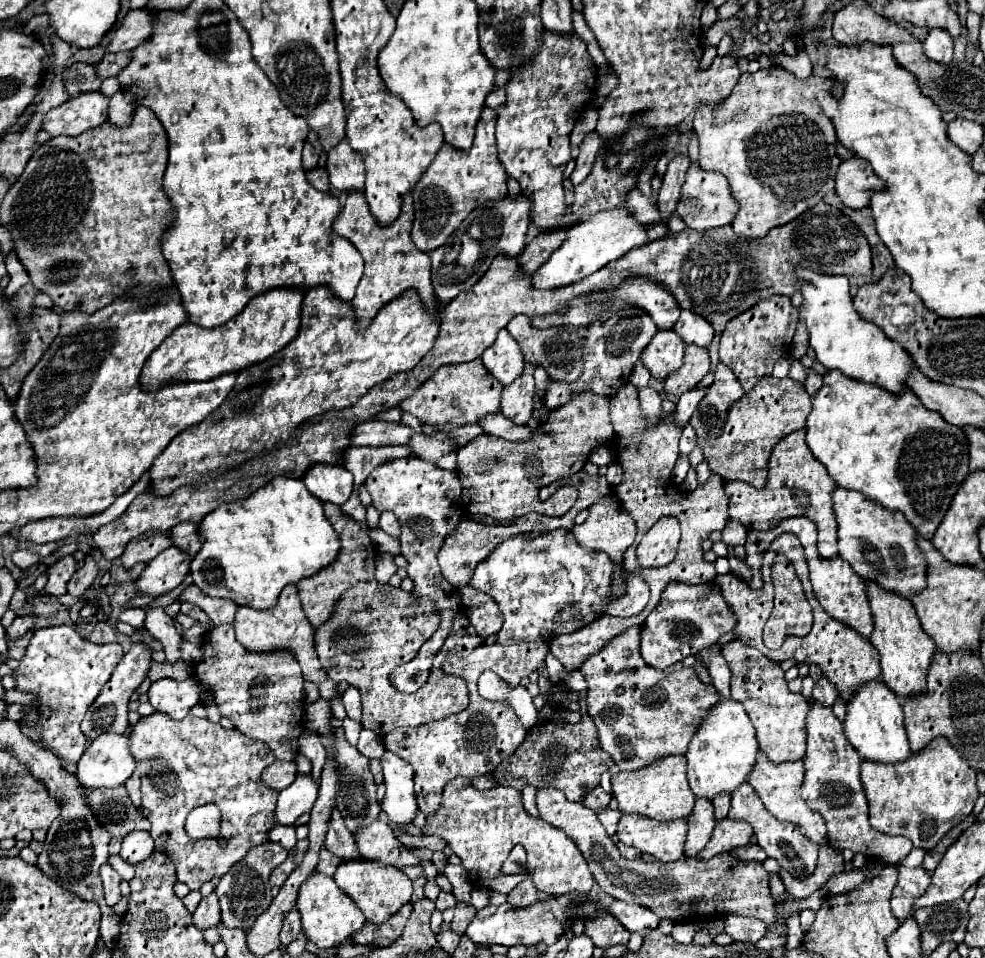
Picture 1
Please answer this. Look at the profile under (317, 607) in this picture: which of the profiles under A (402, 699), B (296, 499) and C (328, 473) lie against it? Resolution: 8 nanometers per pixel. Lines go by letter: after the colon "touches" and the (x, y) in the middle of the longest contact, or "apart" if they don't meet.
A: touches (341, 600)
B: touches (339, 551)
C: touches (332, 504)

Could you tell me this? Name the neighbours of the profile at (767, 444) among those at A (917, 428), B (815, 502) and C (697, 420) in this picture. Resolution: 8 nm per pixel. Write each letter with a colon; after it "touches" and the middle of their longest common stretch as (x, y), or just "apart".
A: touches (809, 413)
B: touches (767, 467)
C: touches (724, 422)

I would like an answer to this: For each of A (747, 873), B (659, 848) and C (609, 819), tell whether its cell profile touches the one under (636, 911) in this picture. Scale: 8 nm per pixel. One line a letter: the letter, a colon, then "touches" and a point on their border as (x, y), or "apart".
A: touches (640, 905)
B: apart
C: apart

